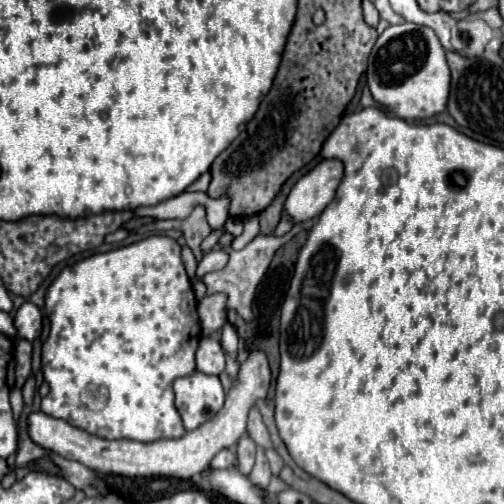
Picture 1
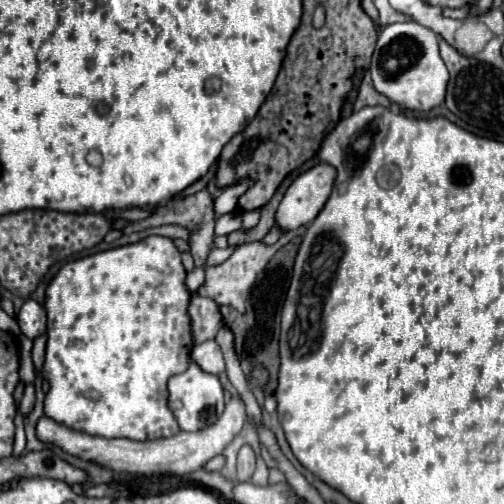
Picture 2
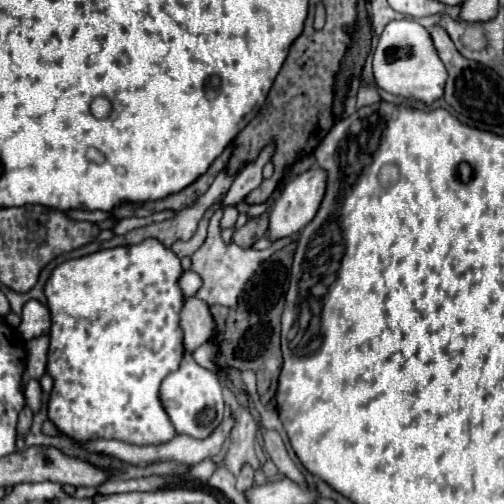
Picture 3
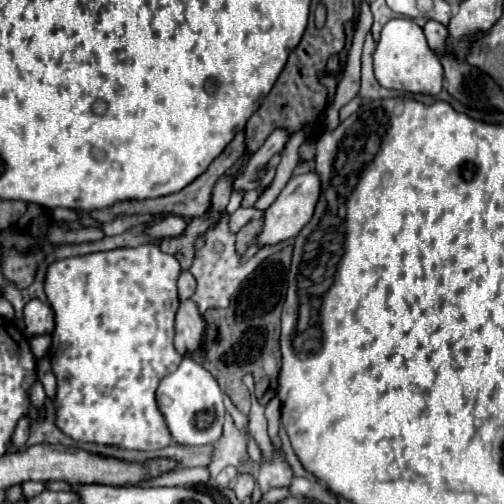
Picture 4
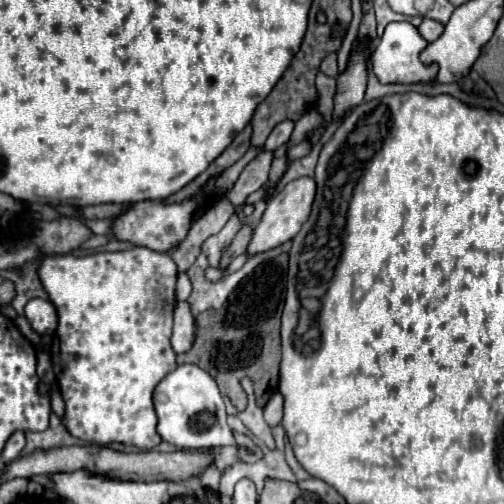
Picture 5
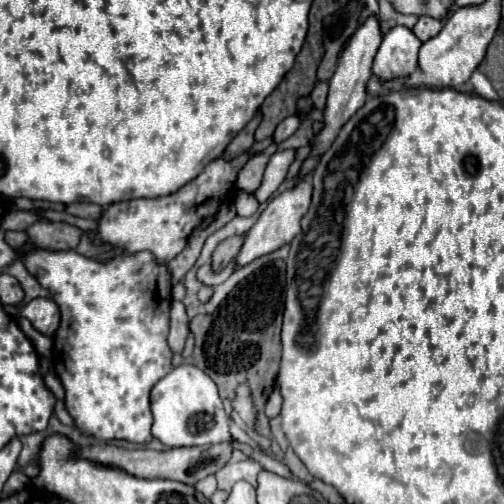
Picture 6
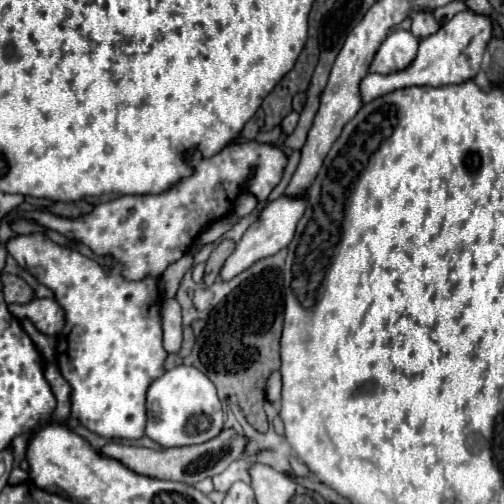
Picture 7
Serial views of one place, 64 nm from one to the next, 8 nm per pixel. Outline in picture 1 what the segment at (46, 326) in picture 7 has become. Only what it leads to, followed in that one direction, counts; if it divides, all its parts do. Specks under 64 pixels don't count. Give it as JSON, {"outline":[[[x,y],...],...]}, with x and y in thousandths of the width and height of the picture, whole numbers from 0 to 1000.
{"outline":[[[48,599],[28,627],[28,651],[32,651],[32,671],[56,679],[75,671],[83,655],[83,619],[75,615],[75,607],[67,607],[63,599]]]}

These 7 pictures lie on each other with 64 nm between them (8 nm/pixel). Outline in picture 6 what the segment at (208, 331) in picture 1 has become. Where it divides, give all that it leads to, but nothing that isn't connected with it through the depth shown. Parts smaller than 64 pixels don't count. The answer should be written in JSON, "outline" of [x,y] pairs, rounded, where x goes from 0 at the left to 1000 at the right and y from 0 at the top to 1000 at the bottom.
{"outline":[[[341,595],[341,607],[337,607],[337,663],[333,663],[333,683],[337,683],[341,698],[357,702],[365,694],[373,659],[377,659],[377,651],[373,651],[369,611],[365,611],[361,599]]]}

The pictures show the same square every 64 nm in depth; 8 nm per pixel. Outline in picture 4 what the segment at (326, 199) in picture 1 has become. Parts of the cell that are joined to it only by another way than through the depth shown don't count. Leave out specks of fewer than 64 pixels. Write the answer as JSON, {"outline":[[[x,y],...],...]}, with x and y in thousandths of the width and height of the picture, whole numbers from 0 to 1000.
{"outline":[[[607,341],[595,349],[579,349],[575,361],[556,381],[556,389],[548,393],[548,401],[524,421],[524,452],[512,468],[512,480],[532,488],[532,484],[552,484],[560,476],[587,468],[595,460],[595,452],[603,452],[603,444],[611,444],[611,437],[619,433],[619,421],[623,421],[631,393],[635,393],[635,349],[631,349],[631,341]]]}

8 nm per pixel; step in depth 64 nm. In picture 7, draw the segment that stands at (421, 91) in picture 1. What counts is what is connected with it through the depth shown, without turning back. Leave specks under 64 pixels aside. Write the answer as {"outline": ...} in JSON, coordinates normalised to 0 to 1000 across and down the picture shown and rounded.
{"outline":[[[786,56],[766,71],[758,91],[750,95],[734,143],[746,147],[778,147],[810,135],[829,103],[829,75],[817,63]]]}

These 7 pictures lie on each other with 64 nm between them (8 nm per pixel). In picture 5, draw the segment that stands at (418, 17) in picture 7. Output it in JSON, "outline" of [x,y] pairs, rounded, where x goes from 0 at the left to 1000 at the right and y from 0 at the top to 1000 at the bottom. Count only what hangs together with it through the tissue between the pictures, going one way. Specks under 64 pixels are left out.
{"outline":[[[841,36],[841,44],[833,48],[833,67],[849,79],[849,83],[861,83],[861,79],[869,79],[873,71],[877,71],[877,63],[881,63],[881,48],[873,48],[873,44],[865,44],[865,40],[853,40],[853,36]]]}

